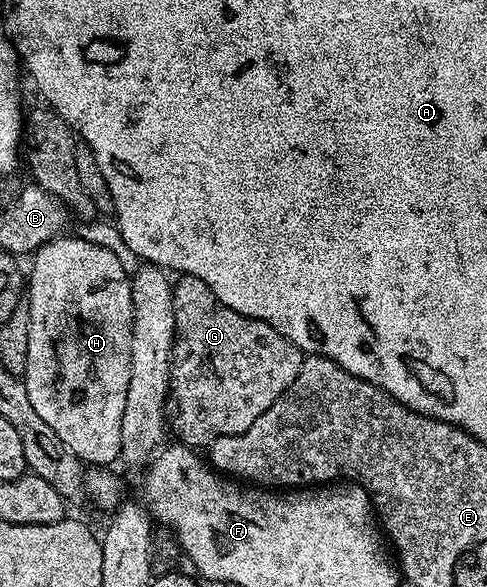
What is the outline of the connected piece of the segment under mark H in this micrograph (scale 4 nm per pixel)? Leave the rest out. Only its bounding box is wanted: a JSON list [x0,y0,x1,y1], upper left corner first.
[23,237,133,465]

